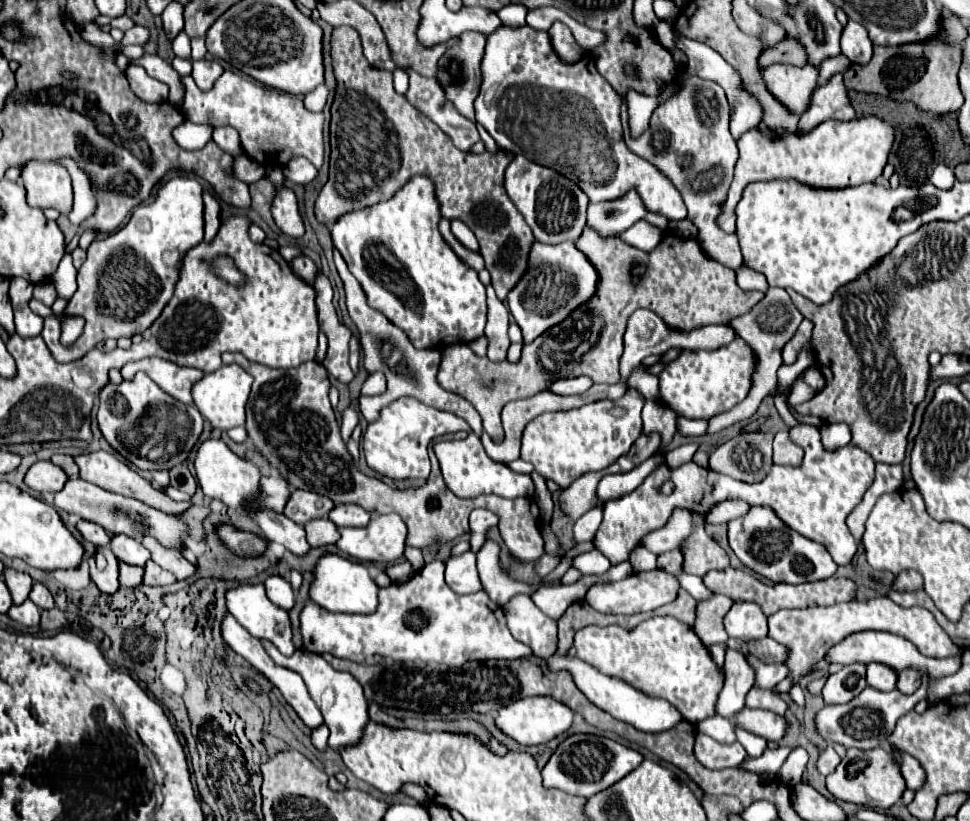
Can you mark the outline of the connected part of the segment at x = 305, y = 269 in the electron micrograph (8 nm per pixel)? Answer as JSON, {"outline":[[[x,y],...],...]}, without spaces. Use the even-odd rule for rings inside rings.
{"outline":[[[299,254],[299,256],[295,256],[293,260],[291,260],[291,268],[295,270],[295,274],[299,274],[299,278],[303,278],[305,282],[309,282],[309,284],[313,284],[313,280],[315,280],[315,274],[317,274],[317,264],[309,258],[309,256],[305,256],[305,254]]]}

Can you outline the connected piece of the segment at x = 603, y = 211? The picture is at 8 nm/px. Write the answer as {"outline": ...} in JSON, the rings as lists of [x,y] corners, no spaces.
{"outline":[[[635,190],[615,202],[591,204],[587,210],[587,226],[595,226],[601,234],[621,234],[641,218],[647,218],[659,228],[667,228],[667,220],[663,216],[647,214],[647,210],[643,210],[643,202],[639,202]]]}

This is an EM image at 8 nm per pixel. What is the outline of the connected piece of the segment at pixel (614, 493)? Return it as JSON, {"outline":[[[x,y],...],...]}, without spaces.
{"outline":[[[651,456],[647,458],[643,464],[639,464],[635,470],[627,472],[627,474],[613,474],[613,476],[605,476],[599,486],[597,486],[597,498],[607,502],[611,498],[619,498],[619,496],[625,496],[627,492],[635,490],[635,486],[639,486],[647,474],[659,466],[659,462],[663,462],[661,456]]]}

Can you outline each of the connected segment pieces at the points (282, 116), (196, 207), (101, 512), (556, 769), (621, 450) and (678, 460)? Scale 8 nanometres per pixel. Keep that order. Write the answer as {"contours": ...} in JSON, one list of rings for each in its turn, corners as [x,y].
{"contours":[[[[229,68],[221,74],[209,92],[197,88],[191,76],[181,78],[185,86],[183,114],[189,122],[209,126],[233,126],[239,136],[243,150],[249,158],[261,166],[287,166],[295,156],[307,158],[313,166],[323,166],[325,142],[323,142],[323,112],[309,112],[303,106],[303,96],[295,96],[283,90],[265,86],[247,75],[239,75]]],[[[177,176],[159,188],[153,202],[139,204],[123,228],[89,246],[87,262],[79,268],[79,288],[65,310],[65,314],[71,316],[85,316],[87,324],[83,334],[73,346],[65,348],[59,342],[61,326],[57,318],[45,318],[41,332],[57,362],[79,360],[95,348],[97,342],[141,334],[151,326],[151,322],[155,322],[163,306],[171,300],[175,288],[175,266],[179,266],[183,250],[189,250],[203,240],[205,220],[201,192],[203,188],[195,178]]],[[[69,478],[65,488],[55,494],[55,506],[65,512],[79,514],[83,520],[91,520],[103,526],[109,534],[127,534],[135,540],[143,538],[143,534],[151,534],[153,538],[159,538],[159,542],[163,542],[165,546],[181,548],[181,540],[187,536],[187,526],[179,518],[165,514],[141,500],[125,498],[115,492],[107,492],[83,478]]],[[[573,734],[557,746],[553,756],[545,764],[543,784],[547,788],[559,788],[573,796],[591,798],[593,794],[609,788],[619,778],[623,778],[631,770],[635,770],[635,766],[639,766],[641,760],[643,760],[643,756],[637,750],[631,750],[615,740],[591,736],[591,734]]],[[[629,388],[619,400],[599,400],[567,412],[545,412],[527,424],[521,458],[531,462],[545,480],[553,480],[559,488],[569,488],[585,472],[603,470],[629,452],[631,444],[641,436],[643,402],[645,398]]],[[[685,444],[685,446],[679,446],[675,450],[669,450],[665,456],[665,462],[669,466],[681,466],[683,462],[689,462],[693,458],[697,448],[699,448],[699,444]]]]}

